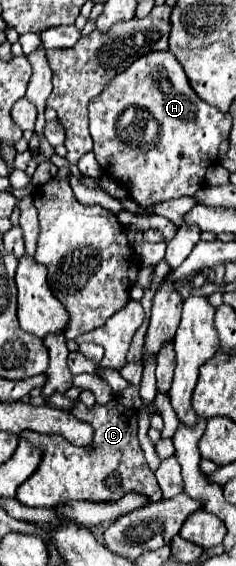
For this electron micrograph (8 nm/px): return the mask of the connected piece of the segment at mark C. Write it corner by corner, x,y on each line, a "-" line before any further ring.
113,397
113,401
99,405
95,403
91,409
87,409
83,403
75,403
73,409
69,409
71,415
75,415
79,421
89,423
93,427
93,441
91,441
91,449
89,447
75,447
71,445
65,437
61,435
41,435
35,431
23,431
21,437
27,439
33,447
39,447
41,451
41,463
35,469
35,473
17,489
17,499
23,505
29,507
53,507
57,503
67,503
67,501
111,501
111,499
119,499
123,493
127,491
137,491
143,495
153,495
159,485
155,481
155,473
149,469
143,451
139,447
139,439
137,439
137,411
133,409
125,409
123,403

